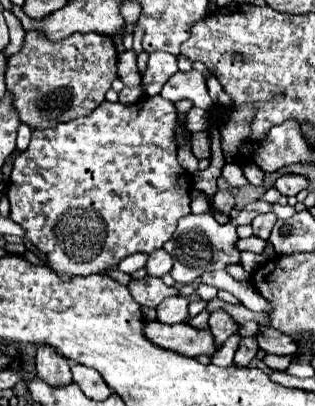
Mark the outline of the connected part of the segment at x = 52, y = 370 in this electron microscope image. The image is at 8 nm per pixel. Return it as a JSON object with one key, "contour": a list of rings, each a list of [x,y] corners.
{"contour":[[[41,346],[37,350],[37,378],[45,380],[49,386],[65,386],[71,384],[69,362],[55,352],[51,346]]]}

